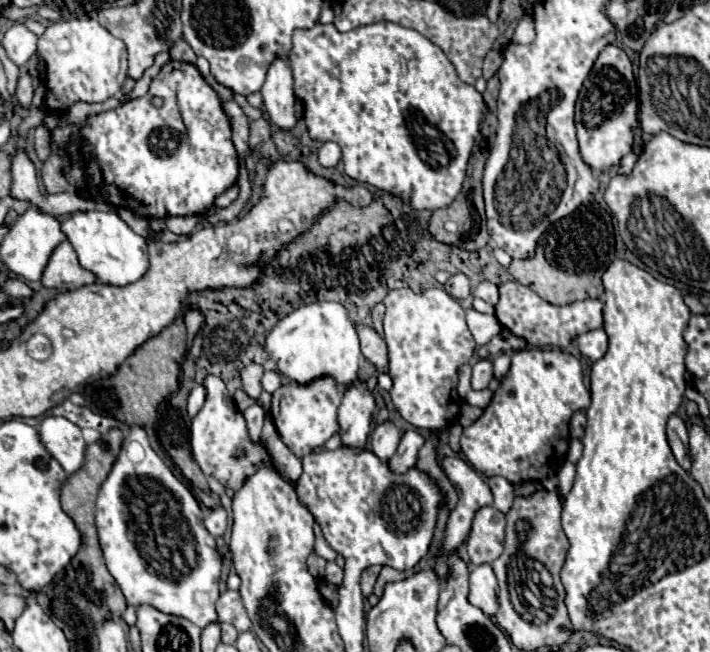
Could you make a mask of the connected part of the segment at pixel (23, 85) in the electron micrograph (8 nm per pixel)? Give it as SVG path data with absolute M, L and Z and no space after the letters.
M22 76L18 80L18 88L16 88L16 98L22 106L28 106L32 102L32 96L34 96L34 84L28 76Z

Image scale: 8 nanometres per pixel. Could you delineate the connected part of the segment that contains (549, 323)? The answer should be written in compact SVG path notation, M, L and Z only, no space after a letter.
M518 282L500 284L500 300L496 304L496 316L504 328L524 338L532 346L566 348L570 340L576 338L580 332L588 332L604 326L600 300L582 300L582 302L572 302L568 306L552 306L546 300L542 300L534 290Z

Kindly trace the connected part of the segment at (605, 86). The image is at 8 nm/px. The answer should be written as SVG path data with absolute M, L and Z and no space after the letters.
M608 44L592 66L588 80L580 90L576 106L576 130L582 158L594 170L606 170L632 150L634 128L638 126L638 88L632 74L632 62L626 52Z

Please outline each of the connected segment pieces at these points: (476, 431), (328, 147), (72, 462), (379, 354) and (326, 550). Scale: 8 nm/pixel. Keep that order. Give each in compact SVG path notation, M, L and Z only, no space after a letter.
M528 348L514 352L508 374L500 380L492 402L460 438L462 454L482 474L502 476L510 484L538 482L554 476L568 454L568 424L576 410L590 406L582 368L576 356L560 348Z
M324 142L324 144L320 146L320 150L318 150L318 160L320 160L320 164L326 166L326 168L336 166L340 158L342 158L342 154L340 154L340 146L338 146L336 142Z
M48 416L38 426L38 436L66 474L72 474L82 466L86 442L76 424L62 416Z
M356 324L356 332L360 336L362 354L366 356L366 360L372 362L378 372L388 372L388 350L386 350L386 342L370 326Z
M314 524L314 536L316 536L316 542L314 542L314 552L326 560L336 560L336 552L330 548L330 544L326 542L326 538L322 538L322 530L318 524Z

